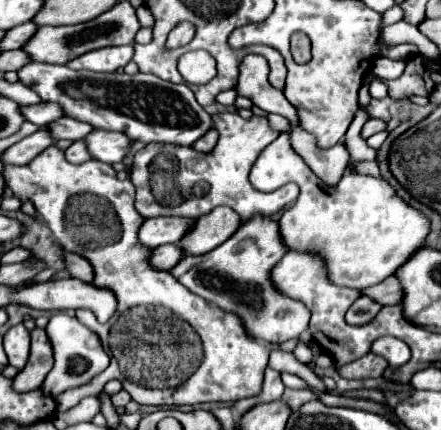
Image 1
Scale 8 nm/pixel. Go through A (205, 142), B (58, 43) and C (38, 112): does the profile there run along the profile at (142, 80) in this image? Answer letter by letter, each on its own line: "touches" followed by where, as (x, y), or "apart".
A: touches (202, 135)
B: touches (47, 63)
C: touches (56, 104)

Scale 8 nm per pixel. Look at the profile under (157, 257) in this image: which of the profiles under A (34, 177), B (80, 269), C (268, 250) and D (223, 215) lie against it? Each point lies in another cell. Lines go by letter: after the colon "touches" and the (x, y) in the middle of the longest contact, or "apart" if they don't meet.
A: touches (152, 265)
B: apart
C: touches (177, 262)
D: touches (179, 249)

